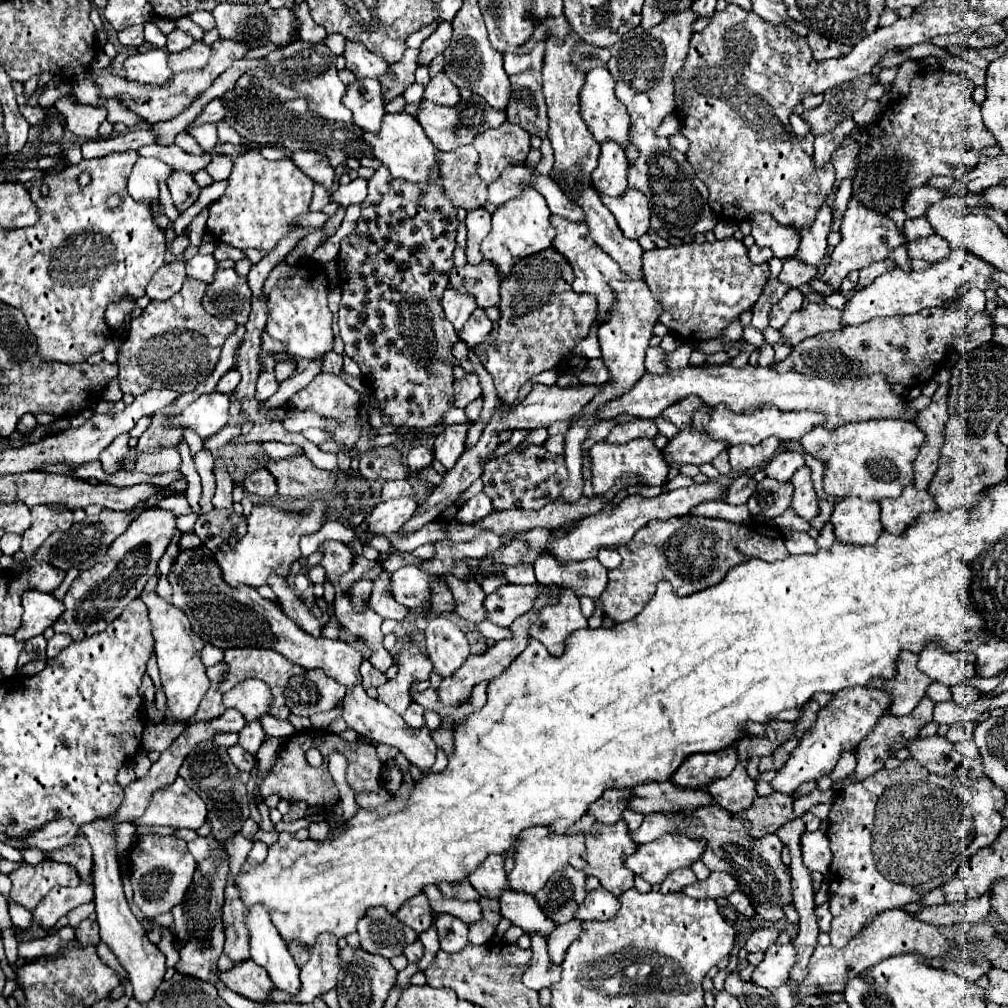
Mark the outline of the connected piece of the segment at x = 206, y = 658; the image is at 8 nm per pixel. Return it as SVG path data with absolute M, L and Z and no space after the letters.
M206 643L201 651L202 663L209 667L209 665L217 665L221 659L223 659L223 651L217 651L213 645Z

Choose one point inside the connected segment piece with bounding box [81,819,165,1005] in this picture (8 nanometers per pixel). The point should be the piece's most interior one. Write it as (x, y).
(120, 929)

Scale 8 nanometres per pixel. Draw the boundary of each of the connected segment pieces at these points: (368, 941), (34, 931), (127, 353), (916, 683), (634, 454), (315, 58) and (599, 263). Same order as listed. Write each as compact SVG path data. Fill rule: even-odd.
M381 907L369 909L367 917L359 921L357 933L361 937L363 951L381 955L385 959L401 955L405 945L417 939L417 935L407 925L399 923L395 915L389 915L389 911Z
M81 883L79 887L53 887L49 895L35 907L33 911L33 923L29 929L15 929L15 937L19 943L31 941L31 939L43 939L47 937L47 931L53 929L53 925L67 915L71 909L93 901L93 887Z
M185 279L179 293L167 301L151 301L141 317L131 319L129 335L125 337L117 365L119 365L119 389L131 395L143 395L149 389L173 389L179 395L195 391L215 369L221 347L237 323L229 319L217 319L205 313L201 299L205 293L203 281Z
M903 650L899 654L895 677L883 683L877 681L877 687L891 691L893 701L888 712L893 715L909 715L925 695L925 689L933 683L933 679L919 671L917 661L919 655Z
M635 439L625 445L605 445L601 441L589 449L589 459L591 459L591 483L597 495L607 493L613 487L613 481L617 481L617 477L629 471L641 475L645 485L665 485L667 483L669 467L665 465L661 451L653 445L651 439Z
M299 39L285 49L277 49L261 59L253 75L259 77L259 83L263 85L263 89L275 93L279 101L305 97L309 101L309 109L313 109L313 113L317 113L319 117L325 117L329 121L343 121L343 123L353 121L349 109L345 109L345 105L341 103L345 85L337 77L335 55L323 43L307 43ZM313 99L317 103L313 103Z
M551 215L551 225L557 231L553 247L569 261L569 265L573 267L573 273L575 273L573 291L595 295L595 299L597 299L597 319L595 321L597 323L609 321L611 309L613 309L613 303L615 303L615 293L613 293L613 287L609 285L609 281L611 279L625 279L619 265L613 261L613 257L609 253L605 253L599 245L595 245L595 241L591 239L585 223L573 223L573 221L567 221L563 217Z

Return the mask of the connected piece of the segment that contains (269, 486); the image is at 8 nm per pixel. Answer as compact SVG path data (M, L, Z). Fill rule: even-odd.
M257 469L247 475L245 489L251 495L257 495L261 499L273 499L277 495L277 481L267 469Z

